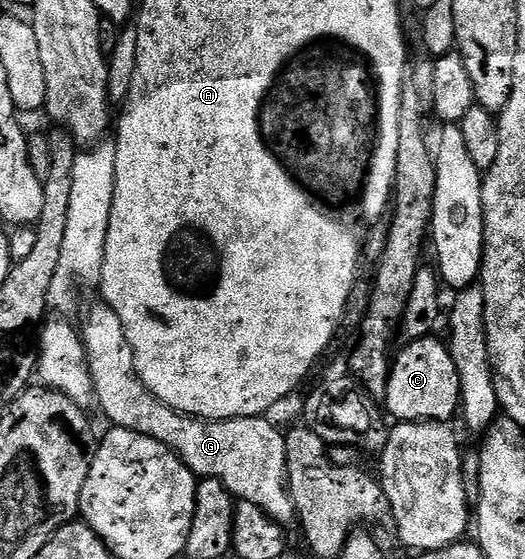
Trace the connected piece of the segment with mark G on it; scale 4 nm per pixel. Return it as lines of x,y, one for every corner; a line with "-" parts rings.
97,304
87,311
83,326
80,327
80,336
82,345
86,348
86,362
94,383
96,405
97,408
102,408
103,415
111,421
109,424
119,429
136,431
140,435
148,435
164,443
164,447
171,449
194,472
195,477
220,479
220,483
224,483
224,487
228,487
230,494
238,501
256,503
256,507
260,507
260,511
267,513
277,525
293,526
296,514
290,493
286,489
286,439
283,430
278,430
266,415
227,421
204,421
177,413
172,407
160,403
160,399
156,399
156,395
152,395
138,378
138,372
134,369
132,343
128,343
128,335
124,335
120,315
116,315
110,305

